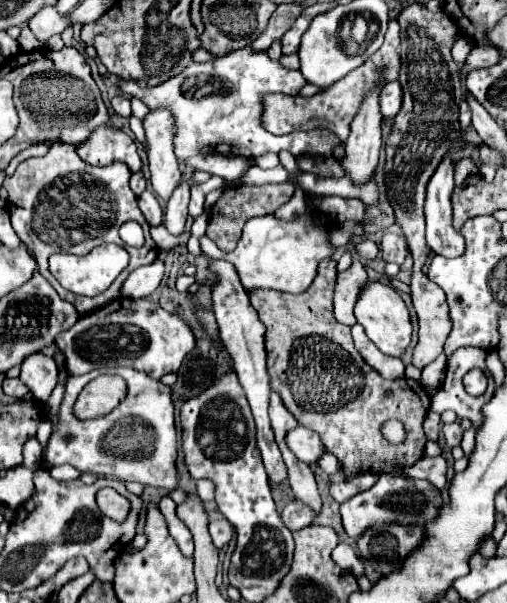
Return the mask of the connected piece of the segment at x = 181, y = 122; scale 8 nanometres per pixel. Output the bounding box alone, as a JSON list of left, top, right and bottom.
[119,47,339,159]

